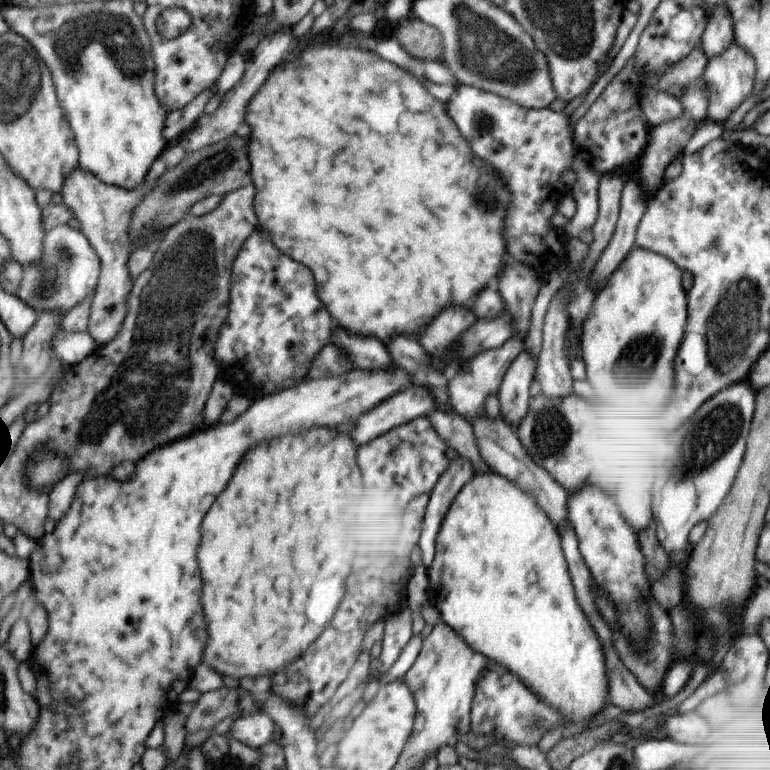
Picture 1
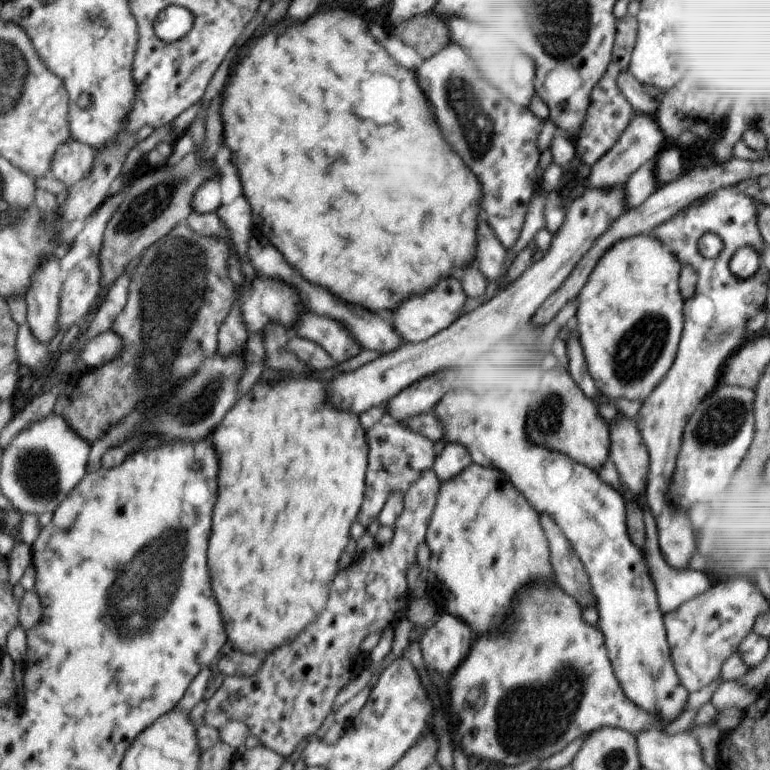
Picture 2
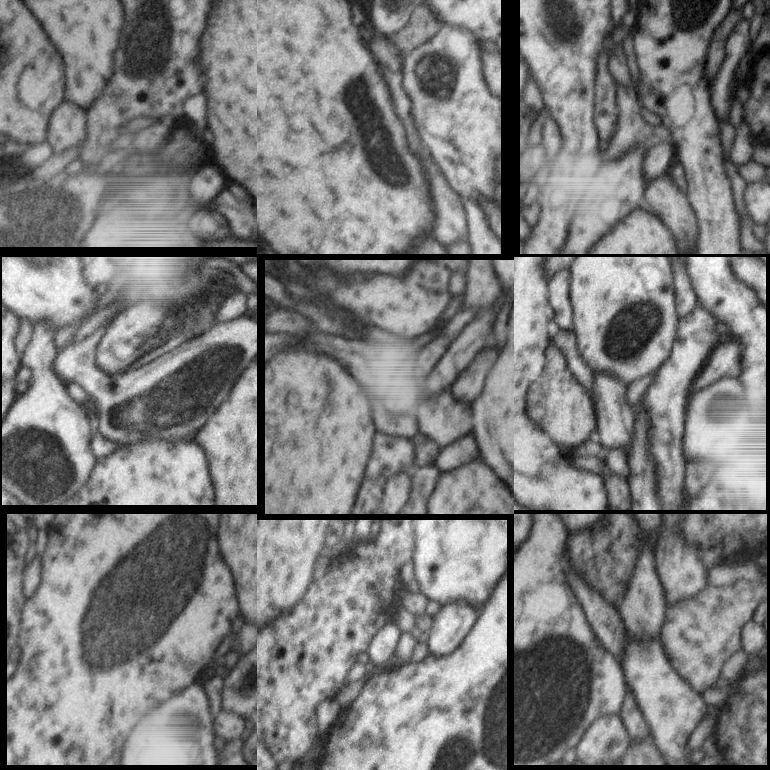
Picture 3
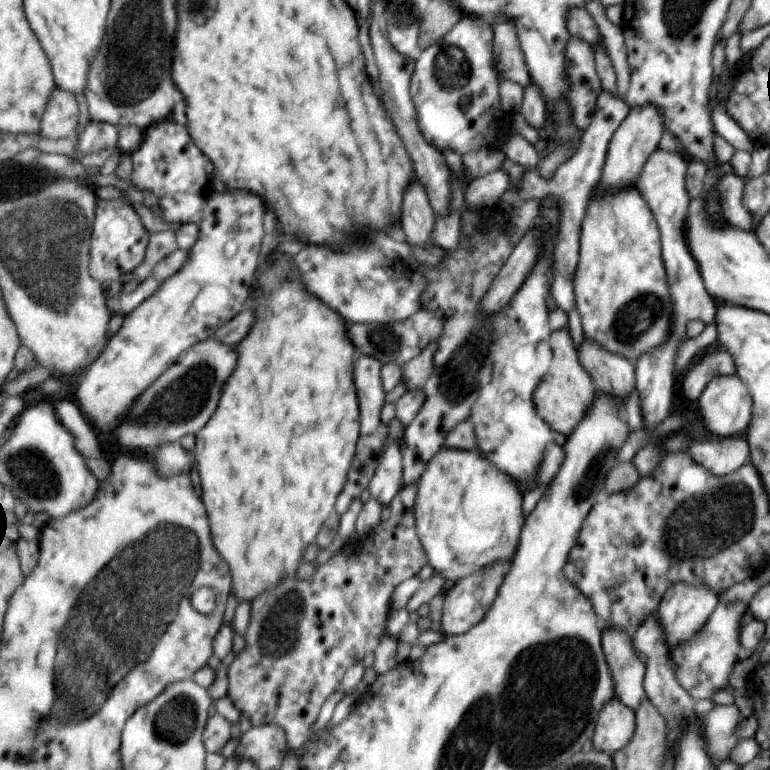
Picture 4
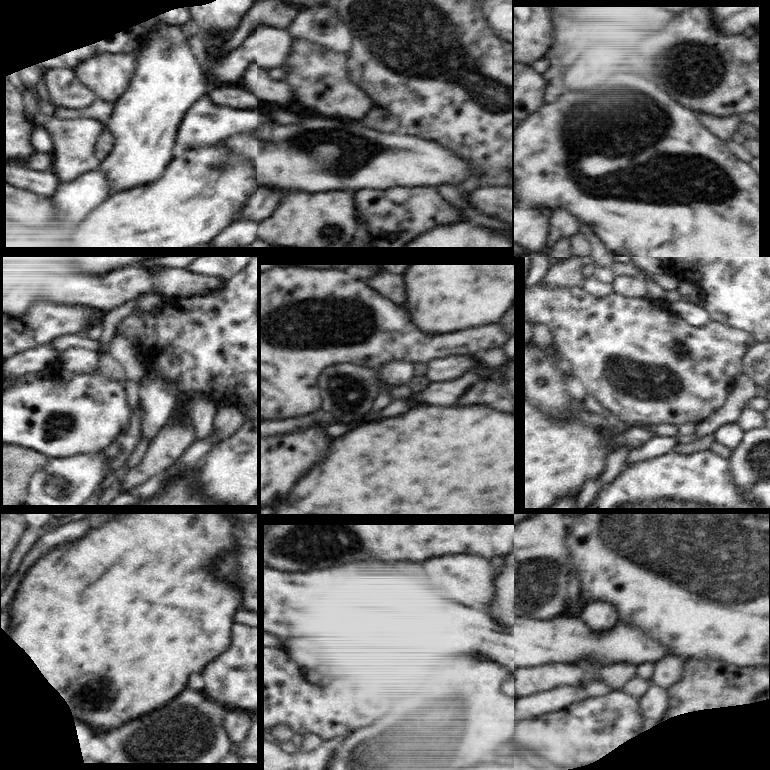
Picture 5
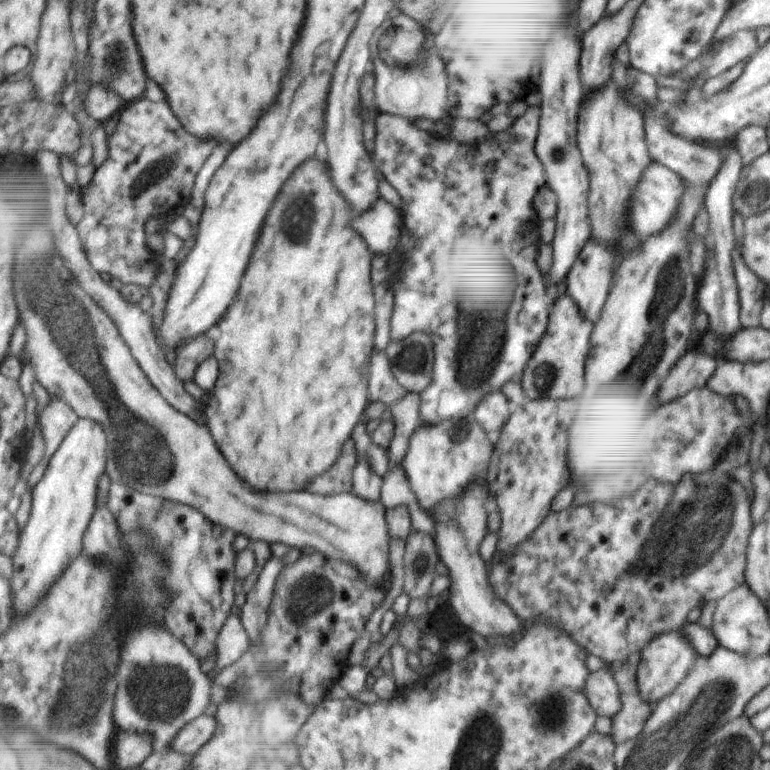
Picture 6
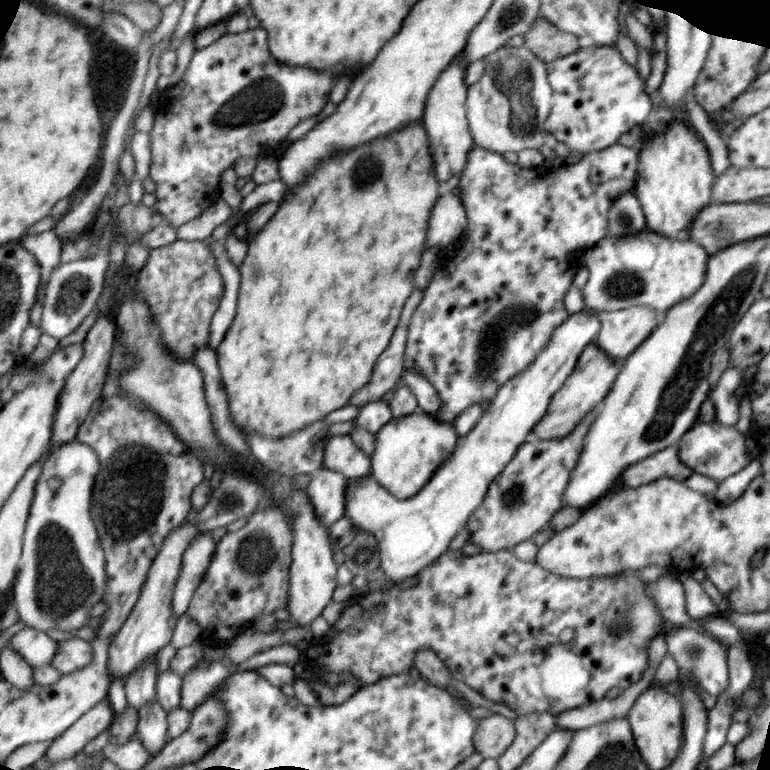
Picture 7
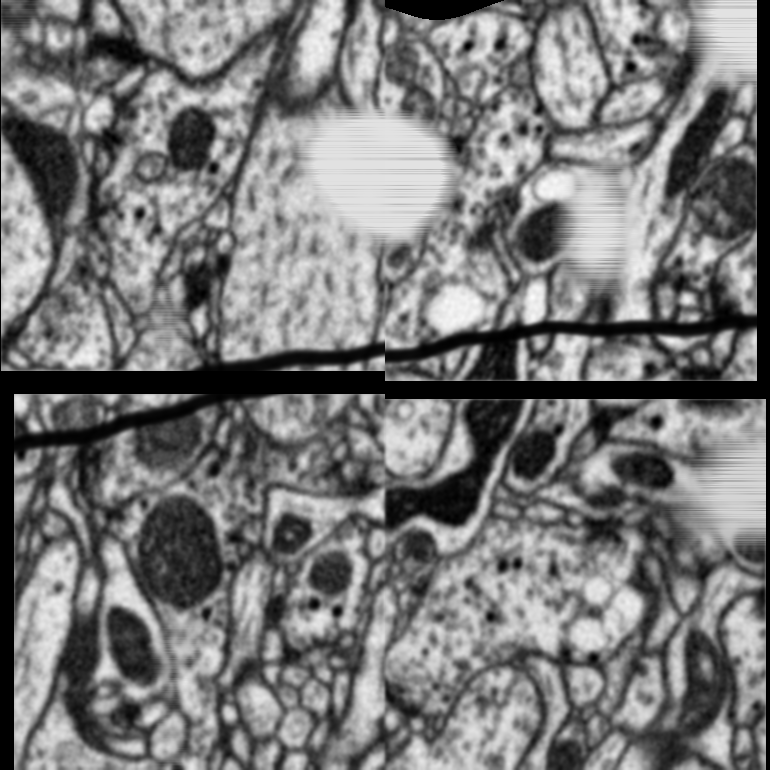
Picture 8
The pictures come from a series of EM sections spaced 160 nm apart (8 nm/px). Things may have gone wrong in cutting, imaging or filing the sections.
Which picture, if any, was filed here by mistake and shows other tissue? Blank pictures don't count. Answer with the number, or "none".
none

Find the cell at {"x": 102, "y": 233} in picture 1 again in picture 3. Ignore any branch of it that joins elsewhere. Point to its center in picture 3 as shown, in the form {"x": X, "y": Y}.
{"x": 68, "y": 130}

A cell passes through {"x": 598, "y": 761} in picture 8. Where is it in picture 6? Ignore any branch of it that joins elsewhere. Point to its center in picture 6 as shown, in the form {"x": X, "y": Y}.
{"x": 665, "y": 661}

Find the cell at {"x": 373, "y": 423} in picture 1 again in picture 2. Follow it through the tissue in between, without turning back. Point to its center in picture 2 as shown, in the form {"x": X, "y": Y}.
{"x": 418, "y": 399}

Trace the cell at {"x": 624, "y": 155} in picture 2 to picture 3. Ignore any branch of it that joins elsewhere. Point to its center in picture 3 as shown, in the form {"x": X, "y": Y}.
{"x": 632, "y": 129}

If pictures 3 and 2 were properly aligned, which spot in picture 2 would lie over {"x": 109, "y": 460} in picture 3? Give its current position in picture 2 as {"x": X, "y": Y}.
{"x": 108, "y": 469}

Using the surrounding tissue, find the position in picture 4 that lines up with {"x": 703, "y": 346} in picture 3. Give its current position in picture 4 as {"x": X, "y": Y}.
{"x": 708, "y": 350}

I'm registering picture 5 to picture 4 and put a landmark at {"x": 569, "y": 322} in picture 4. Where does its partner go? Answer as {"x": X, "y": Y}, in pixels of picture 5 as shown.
{"x": 259, "y": 225}

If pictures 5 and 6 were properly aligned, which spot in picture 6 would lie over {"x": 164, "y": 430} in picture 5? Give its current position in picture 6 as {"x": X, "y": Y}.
{"x": 413, "y": 156}

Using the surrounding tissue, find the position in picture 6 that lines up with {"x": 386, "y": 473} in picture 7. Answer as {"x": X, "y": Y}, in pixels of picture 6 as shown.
{"x": 413, "y": 468}

